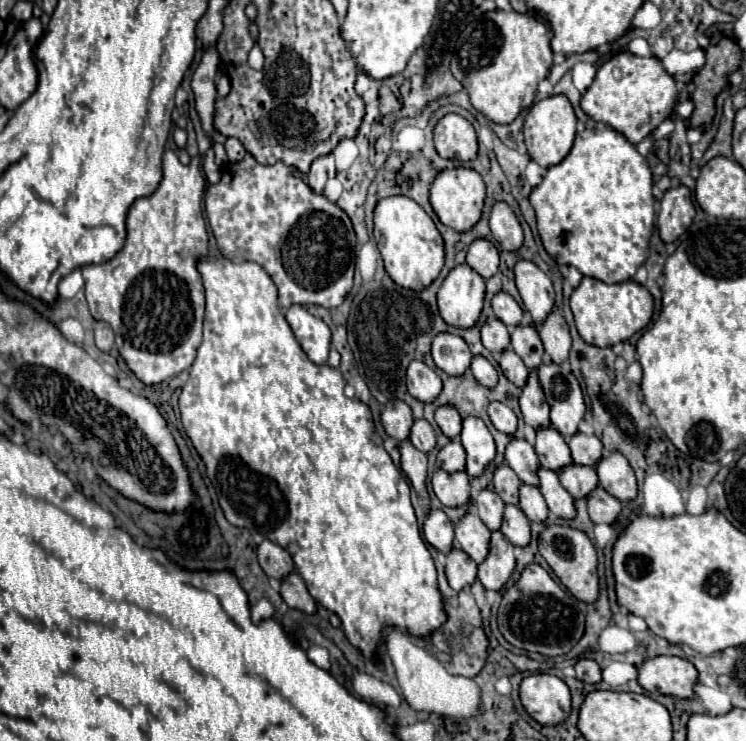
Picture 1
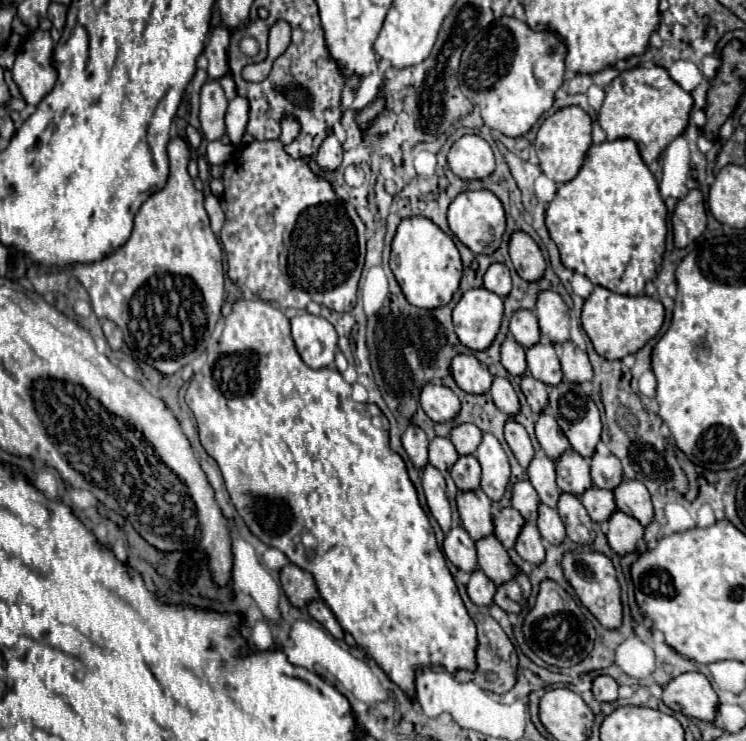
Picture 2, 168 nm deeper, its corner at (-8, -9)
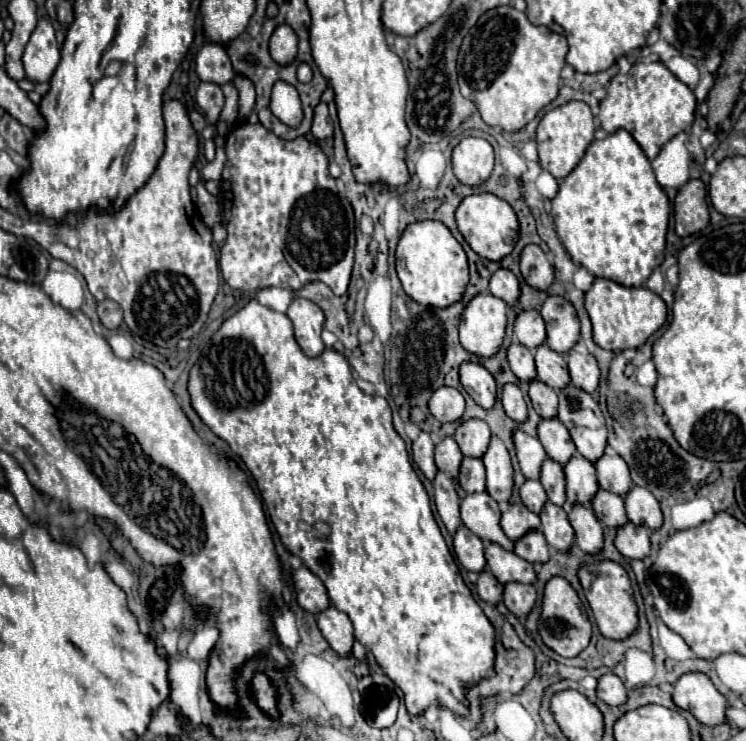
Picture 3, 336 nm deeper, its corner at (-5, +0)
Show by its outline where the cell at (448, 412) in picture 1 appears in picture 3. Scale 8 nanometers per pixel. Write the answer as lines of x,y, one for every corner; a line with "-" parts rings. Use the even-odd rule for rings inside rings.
470,419
456,429
454,439
466,457
482,457
490,445
492,433
482,419

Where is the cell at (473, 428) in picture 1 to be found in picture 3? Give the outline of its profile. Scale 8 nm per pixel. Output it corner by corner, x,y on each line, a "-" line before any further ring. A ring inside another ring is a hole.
492,437
492,443
482,461
486,467
486,491
498,503
508,503
514,487
514,469
510,453
504,447
504,443

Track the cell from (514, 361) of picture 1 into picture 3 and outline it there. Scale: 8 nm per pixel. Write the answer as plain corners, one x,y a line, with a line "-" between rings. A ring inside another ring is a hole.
534,379
530,383
528,395
530,395
532,405
534,405
538,415
548,417
548,419
558,415
558,393
552,387
548,387
546,383
540,383
538,379

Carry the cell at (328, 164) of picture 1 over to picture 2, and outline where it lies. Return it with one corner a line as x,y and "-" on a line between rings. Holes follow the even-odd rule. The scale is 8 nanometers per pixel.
329,136
329,138
321,144
321,148
319,148
317,156
315,156
315,162
319,164
321,170
325,170
325,172
335,172
335,170
341,166
341,160
343,160
341,142
339,142
335,136

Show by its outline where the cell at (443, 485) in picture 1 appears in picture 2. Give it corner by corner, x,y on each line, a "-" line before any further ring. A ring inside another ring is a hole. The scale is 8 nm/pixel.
465,490
457,494
457,512
463,528
473,540
489,536
493,532
491,500
483,490

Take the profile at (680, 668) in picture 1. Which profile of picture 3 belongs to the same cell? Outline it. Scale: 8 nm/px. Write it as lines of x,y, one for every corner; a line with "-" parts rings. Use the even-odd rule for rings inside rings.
686,673
674,683
674,703
690,711
704,725
726,723
728,701
704,673

